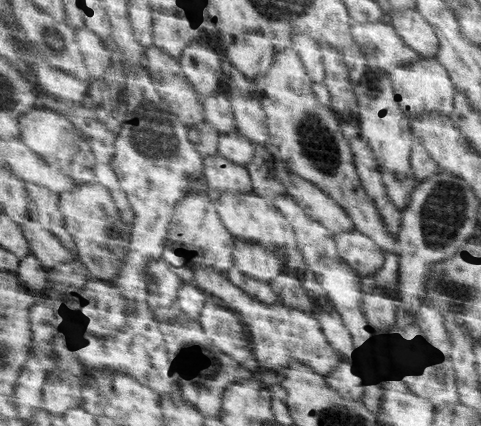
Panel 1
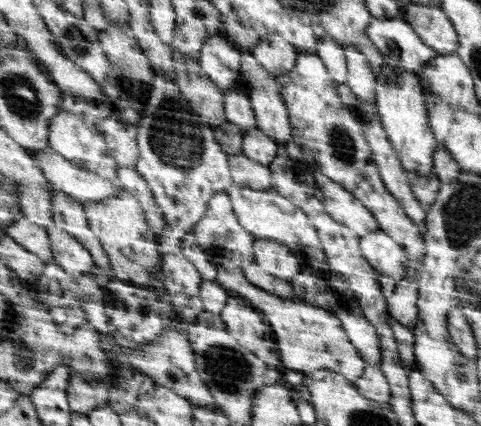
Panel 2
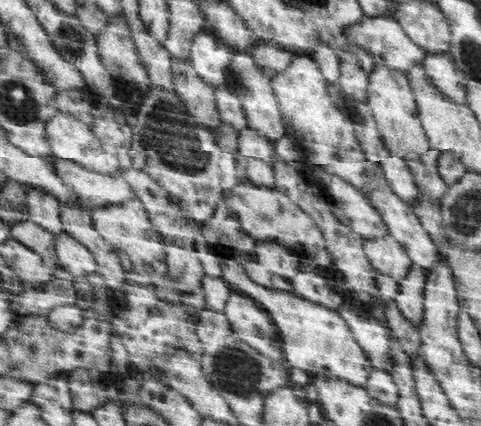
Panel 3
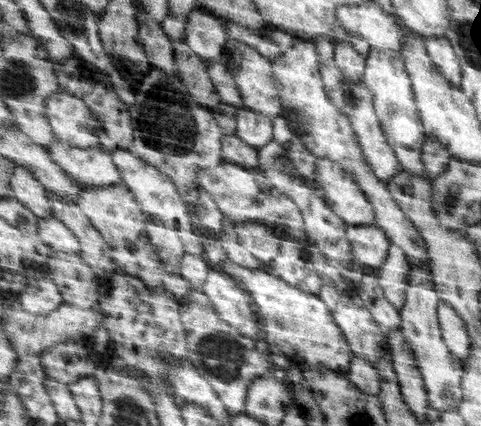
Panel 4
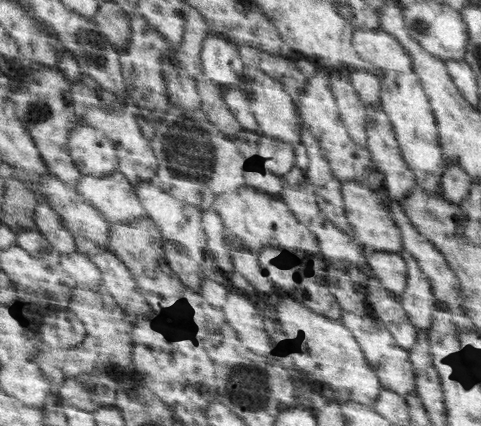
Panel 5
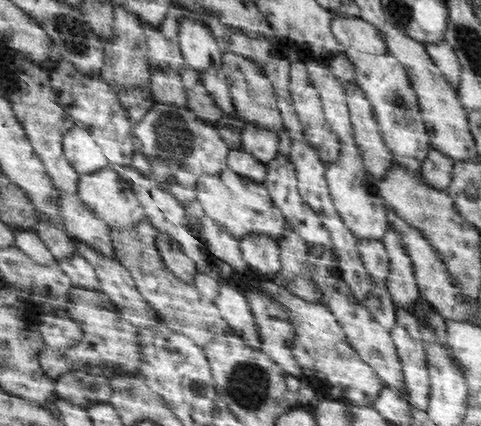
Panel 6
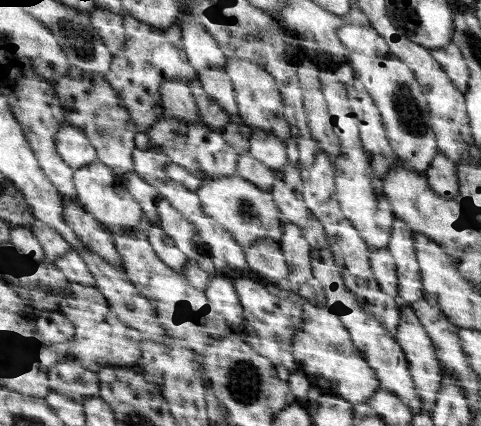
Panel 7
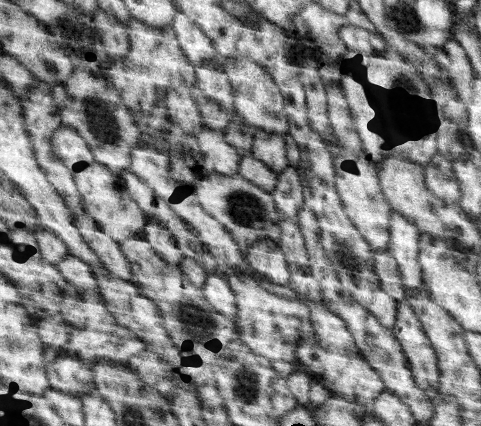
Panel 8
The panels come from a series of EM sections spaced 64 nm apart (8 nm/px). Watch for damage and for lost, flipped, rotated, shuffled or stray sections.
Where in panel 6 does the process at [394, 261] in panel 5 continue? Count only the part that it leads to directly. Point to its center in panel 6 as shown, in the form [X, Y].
[376, 259]

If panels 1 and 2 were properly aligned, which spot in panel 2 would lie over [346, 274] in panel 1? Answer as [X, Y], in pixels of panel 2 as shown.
[370, 274]

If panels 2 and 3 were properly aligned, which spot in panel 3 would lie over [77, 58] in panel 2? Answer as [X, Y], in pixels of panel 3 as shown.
[71, 58]

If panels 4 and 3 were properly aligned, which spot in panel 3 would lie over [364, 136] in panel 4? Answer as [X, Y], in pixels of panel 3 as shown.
[367, 152]

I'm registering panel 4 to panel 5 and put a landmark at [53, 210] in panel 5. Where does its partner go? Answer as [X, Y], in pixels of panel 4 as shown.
[32, 179]

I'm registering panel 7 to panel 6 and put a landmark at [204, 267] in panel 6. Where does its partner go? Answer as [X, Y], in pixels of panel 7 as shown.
[198, 262]

